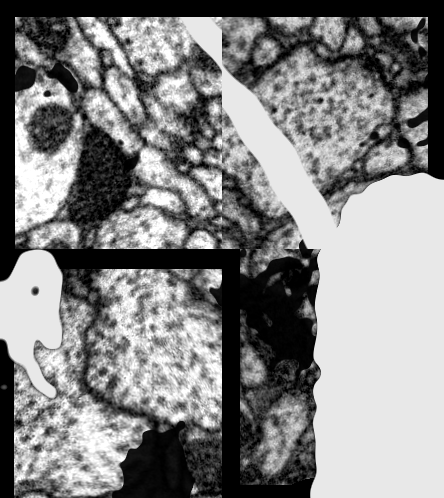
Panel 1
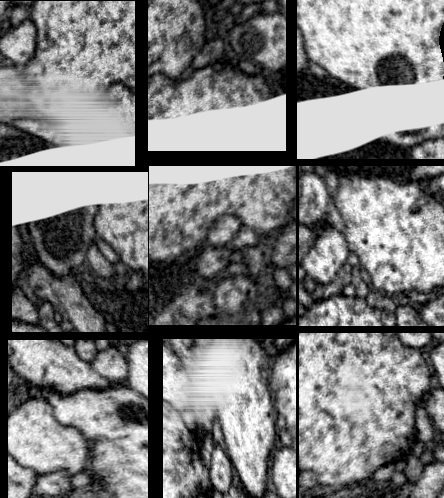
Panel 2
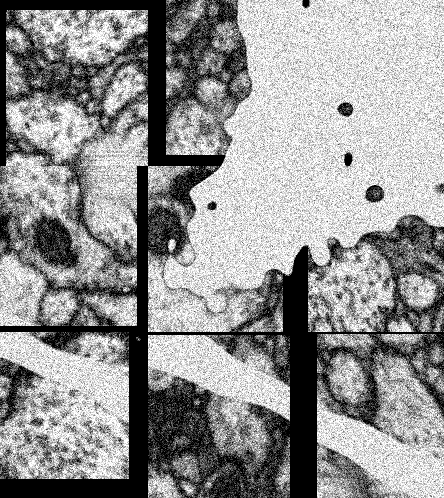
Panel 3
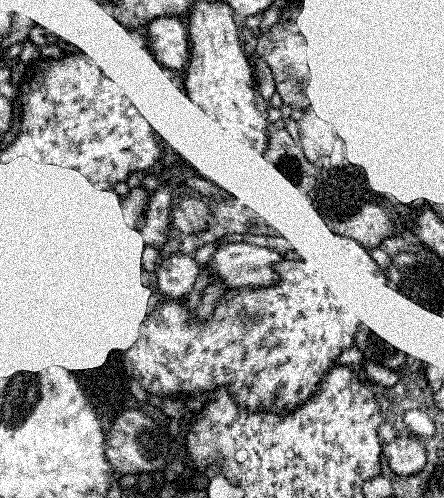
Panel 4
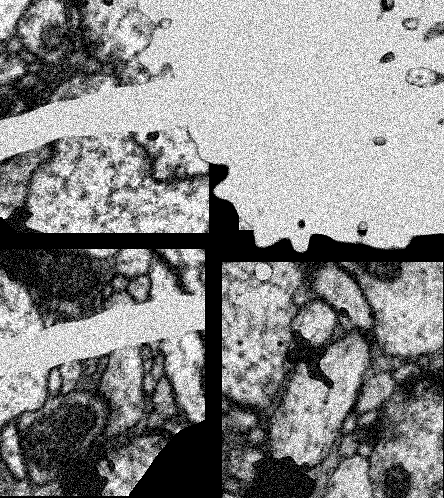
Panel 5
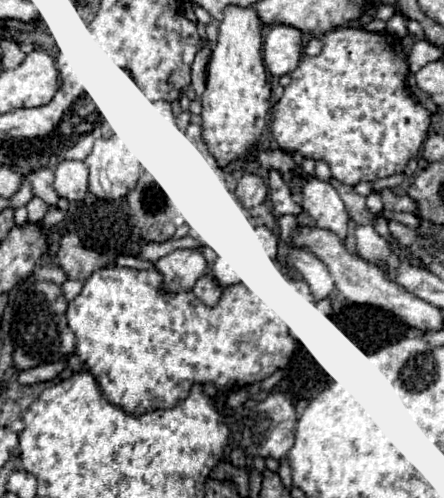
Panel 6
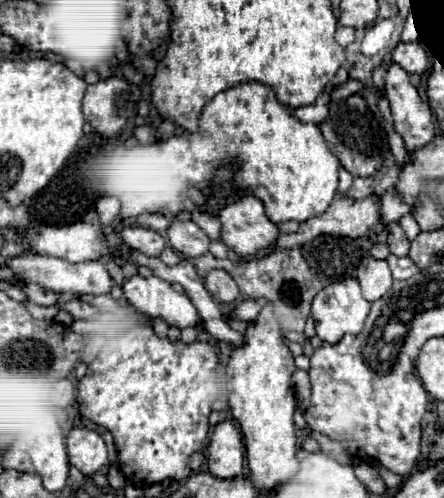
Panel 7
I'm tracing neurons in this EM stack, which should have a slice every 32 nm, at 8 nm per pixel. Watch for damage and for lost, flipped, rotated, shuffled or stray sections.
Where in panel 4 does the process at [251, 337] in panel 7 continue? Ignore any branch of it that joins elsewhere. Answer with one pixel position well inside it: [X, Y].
[224, 101]

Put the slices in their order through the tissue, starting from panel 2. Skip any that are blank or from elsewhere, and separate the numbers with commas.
2, 5, 3, 1, 6, 4, 7

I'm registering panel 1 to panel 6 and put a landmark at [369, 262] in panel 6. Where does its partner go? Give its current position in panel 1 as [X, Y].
[167, 154]

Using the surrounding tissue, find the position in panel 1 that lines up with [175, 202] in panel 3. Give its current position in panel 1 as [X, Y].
[81, 134]

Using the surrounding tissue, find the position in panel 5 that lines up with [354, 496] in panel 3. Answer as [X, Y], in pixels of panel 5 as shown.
[273, 393]

